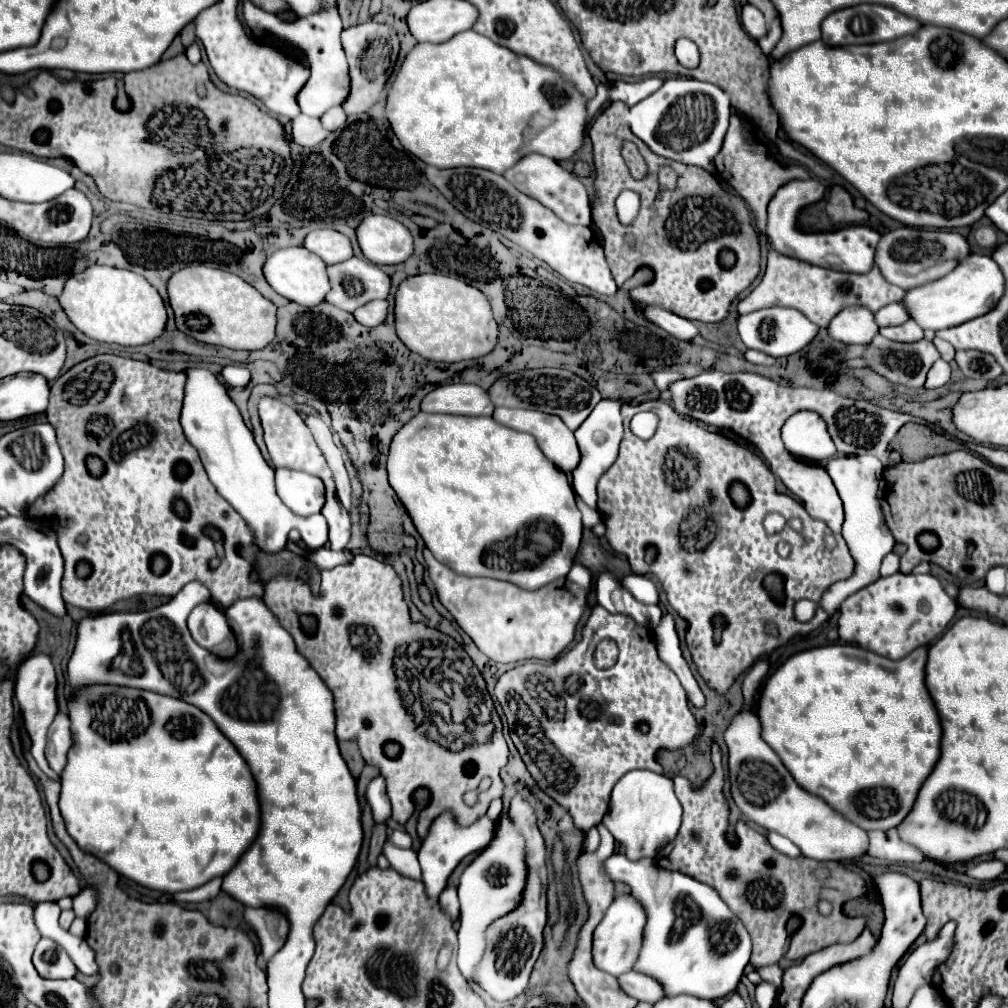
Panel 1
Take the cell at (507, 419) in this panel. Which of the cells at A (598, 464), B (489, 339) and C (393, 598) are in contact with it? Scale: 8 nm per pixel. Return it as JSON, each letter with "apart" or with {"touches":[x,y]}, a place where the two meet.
{"A":{"touches":[578,450]},"B":"apart","C":"apart"}

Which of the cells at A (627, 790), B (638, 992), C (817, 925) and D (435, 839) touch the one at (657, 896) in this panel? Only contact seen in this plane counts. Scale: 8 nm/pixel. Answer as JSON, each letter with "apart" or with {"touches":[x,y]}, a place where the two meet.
{"A":{"touches":[635,860]},"B":{"touches":[651,978]},"C":{"touches":[725,904]},"D":"apart"}

